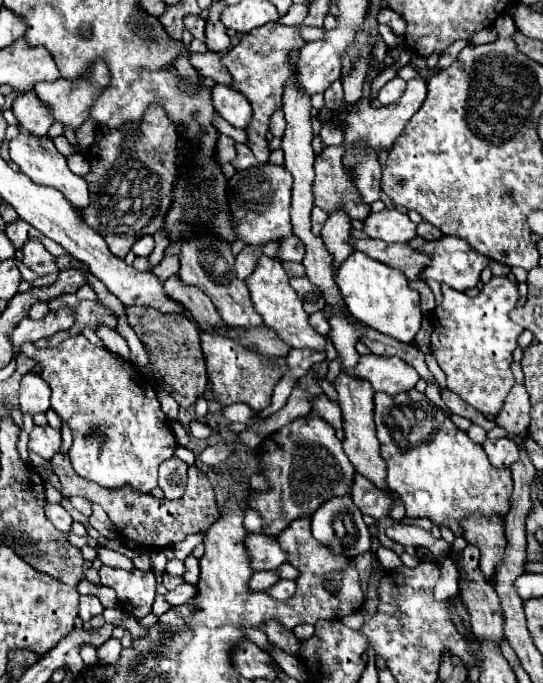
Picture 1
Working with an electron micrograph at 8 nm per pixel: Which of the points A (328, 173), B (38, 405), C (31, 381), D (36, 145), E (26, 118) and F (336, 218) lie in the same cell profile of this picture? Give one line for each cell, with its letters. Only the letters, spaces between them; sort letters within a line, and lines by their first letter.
A
B C
D
E
F

